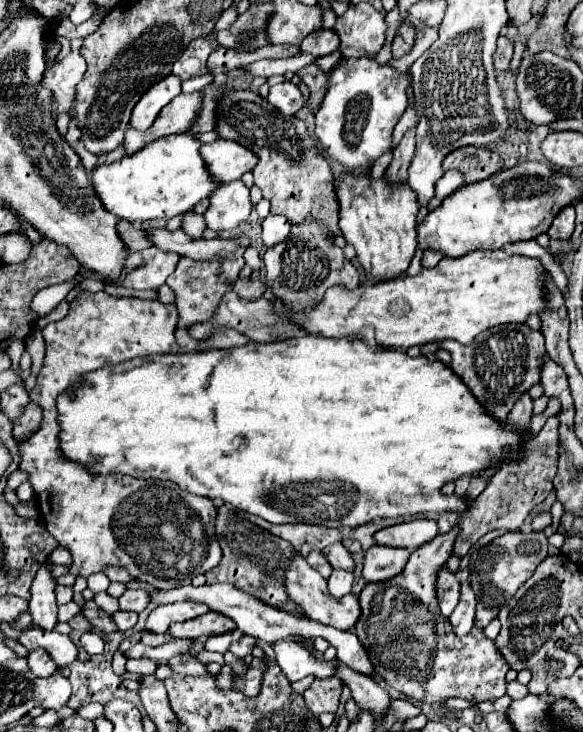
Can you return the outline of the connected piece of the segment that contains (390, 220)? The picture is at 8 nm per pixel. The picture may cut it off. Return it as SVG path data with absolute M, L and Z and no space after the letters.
M345 173L339 179L337 185L337 197L341 205L341 219L339 227L343 231L343 237L347 243L351 243L357 251L357 261L361 263L365 275L371 281L387 281L387 279L397 279L407 273L407 267L415 255L417 249L417 195L409 185L393 185L389 187L385 179L377 179L375 183L369 179L369 173Z

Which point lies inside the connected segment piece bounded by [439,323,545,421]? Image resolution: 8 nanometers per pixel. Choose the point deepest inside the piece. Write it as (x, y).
(500, 364)

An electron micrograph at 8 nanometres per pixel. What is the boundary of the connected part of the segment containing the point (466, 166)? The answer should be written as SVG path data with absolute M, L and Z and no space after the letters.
M459 147L443 159L443 171L461 171L465 183L475 183L503 171L503 159L485 147Z

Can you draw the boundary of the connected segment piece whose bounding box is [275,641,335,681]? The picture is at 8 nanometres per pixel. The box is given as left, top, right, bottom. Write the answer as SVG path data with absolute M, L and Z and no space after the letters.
M275 641L275 653L277 653L277 663L289 681L299 681L307 675L331 677L335 673L333 663L325 665L325 663L315 661L307 653L307 649L293 645L293 641Z

